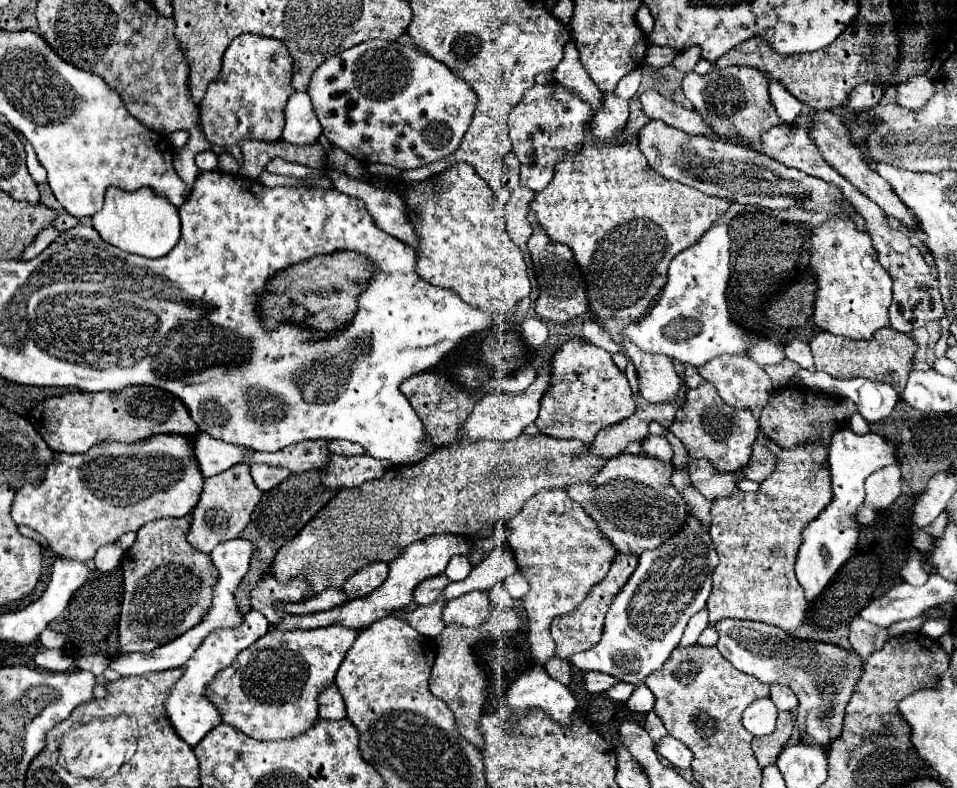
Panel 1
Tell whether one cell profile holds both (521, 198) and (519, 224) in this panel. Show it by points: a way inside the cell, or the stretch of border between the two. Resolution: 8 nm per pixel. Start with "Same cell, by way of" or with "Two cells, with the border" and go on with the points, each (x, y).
Same cell, by way of (522, 211)

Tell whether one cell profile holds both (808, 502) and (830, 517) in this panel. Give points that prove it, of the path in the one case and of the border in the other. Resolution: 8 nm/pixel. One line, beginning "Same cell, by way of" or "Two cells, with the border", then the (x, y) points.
Two cells, with the border (797, 561), (799, 546), (803, 543), (803, 532), (807, 524), (815, 520), (832, 500), (831, 473), (828, 471), (827, 462), (828, 452)

